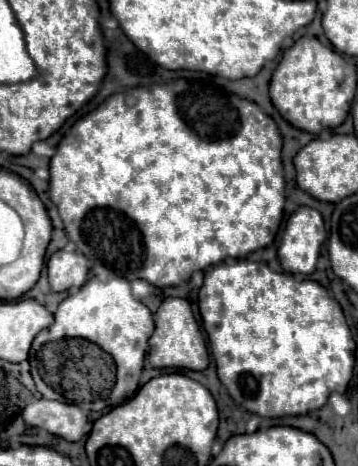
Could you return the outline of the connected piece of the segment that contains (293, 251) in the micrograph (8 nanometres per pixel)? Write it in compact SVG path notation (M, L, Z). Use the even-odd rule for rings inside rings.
M300 206L286 222L278 260L284 272L312 274L320 256L320 246L326 240L326 226L318 210Z

